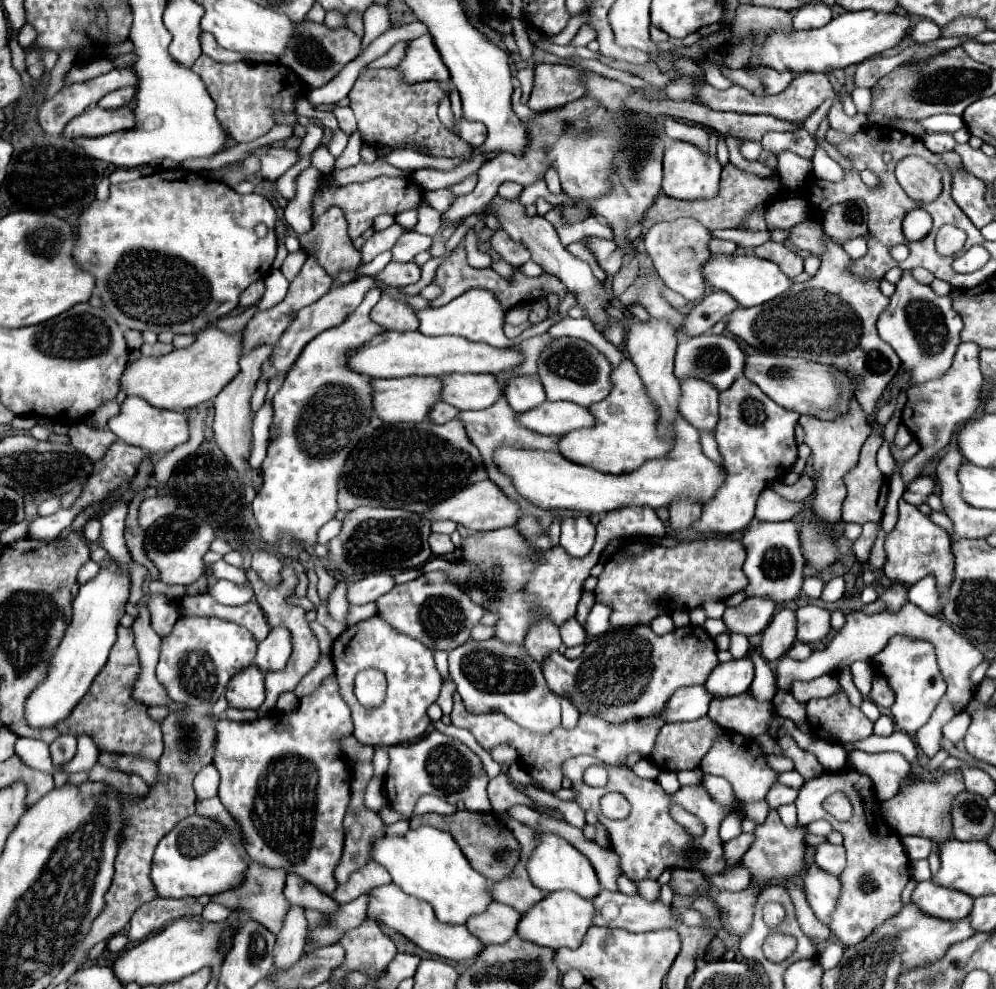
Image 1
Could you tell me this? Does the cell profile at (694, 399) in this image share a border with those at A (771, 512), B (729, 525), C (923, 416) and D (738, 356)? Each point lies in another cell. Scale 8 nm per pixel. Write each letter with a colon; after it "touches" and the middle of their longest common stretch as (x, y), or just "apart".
A: apart
B: touches (717, 412)
C: apart
D: touches (704, 380)

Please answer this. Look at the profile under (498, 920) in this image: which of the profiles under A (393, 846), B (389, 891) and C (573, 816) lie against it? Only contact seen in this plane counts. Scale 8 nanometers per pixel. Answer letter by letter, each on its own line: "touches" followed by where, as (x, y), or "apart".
A: touches (478, 914)
B: touches (475, 936)
C: apart

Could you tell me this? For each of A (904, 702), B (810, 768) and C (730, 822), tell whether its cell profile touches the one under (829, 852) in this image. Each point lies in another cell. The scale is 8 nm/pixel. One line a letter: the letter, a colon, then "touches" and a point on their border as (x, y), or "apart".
A: apart
B: apart
C: apart

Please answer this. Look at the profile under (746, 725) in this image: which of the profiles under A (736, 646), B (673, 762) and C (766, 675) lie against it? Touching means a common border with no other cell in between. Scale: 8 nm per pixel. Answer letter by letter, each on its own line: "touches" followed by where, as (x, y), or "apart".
A: apart
B: touches (714, 721)
C: touches (757, 698)

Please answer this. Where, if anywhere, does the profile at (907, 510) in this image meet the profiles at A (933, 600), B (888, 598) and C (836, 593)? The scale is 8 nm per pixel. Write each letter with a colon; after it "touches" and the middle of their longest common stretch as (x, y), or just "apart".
A: touches (935, 581)
B: touches (899, 582)
C: apart

